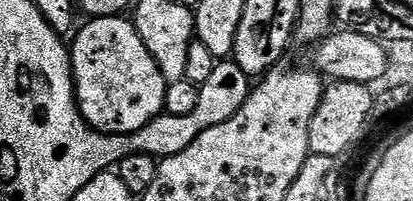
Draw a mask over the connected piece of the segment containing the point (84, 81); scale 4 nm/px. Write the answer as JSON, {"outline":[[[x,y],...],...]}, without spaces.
{"outline":[[[126,17],[91,18],[78,27],[74,35],[75,43],[69,46],[71,56],[71,75],[75,77],[75,101],[79,103],[79,111],[94,130],[112,136],[135,136],[141,128],[145,128],[159,114],[164,113],[167,81],[157,68],[157,60],[149,56],[149,48],[141,40],[134,21]]]}

